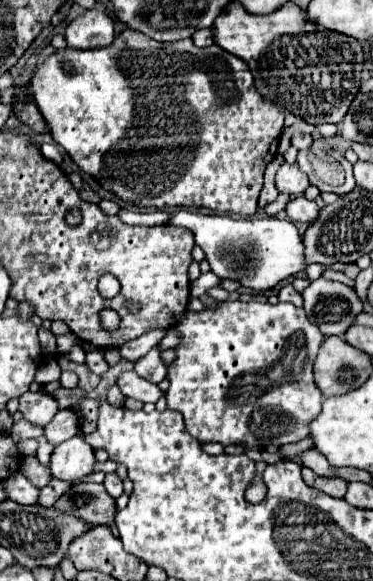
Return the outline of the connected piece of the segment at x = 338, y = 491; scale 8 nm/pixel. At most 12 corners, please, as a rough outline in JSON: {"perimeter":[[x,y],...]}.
{"perimeter":[[308,467],[302,477],[310,487],[330,495],[344,497],[348,481],[338,477],[320,477]]}

